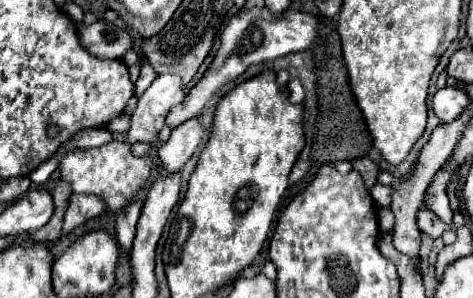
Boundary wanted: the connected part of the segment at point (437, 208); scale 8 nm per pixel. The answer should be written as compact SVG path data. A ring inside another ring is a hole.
M449 166L449 170L437 172L427 188L427 194L425 194L425 206L429 210L433 210L445 224L451 224L451 218L453 218L453 212L449 208L449 198L445 194L445 186L451 180L451 174L453 174L451 166Z

